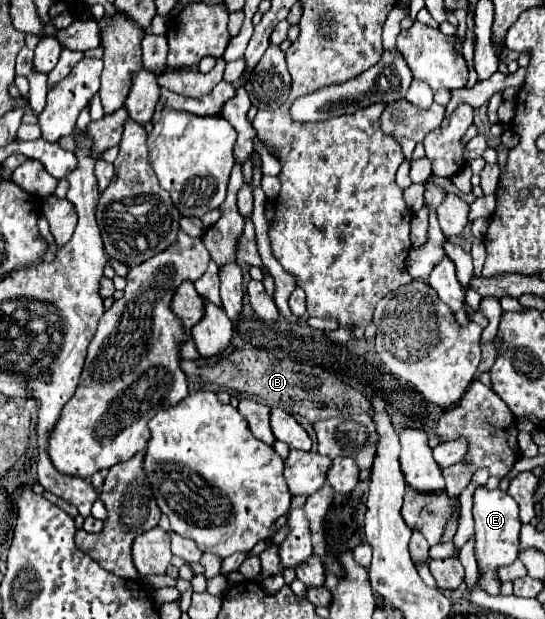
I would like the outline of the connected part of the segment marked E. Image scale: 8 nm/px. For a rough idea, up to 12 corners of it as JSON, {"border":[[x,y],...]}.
{"border":[[473,494],[477,588],[501,592],[499,568],[519,554],[519,504]]}

